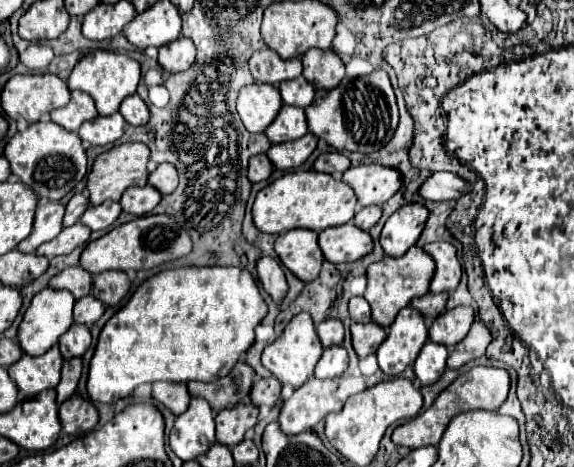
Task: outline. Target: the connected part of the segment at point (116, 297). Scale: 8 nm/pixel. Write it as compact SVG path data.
M106 271L94 277L92 295L104 305L118 305L130 291L130 279L124 271Z

